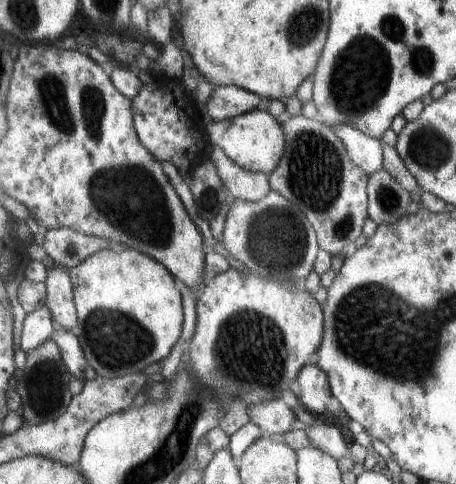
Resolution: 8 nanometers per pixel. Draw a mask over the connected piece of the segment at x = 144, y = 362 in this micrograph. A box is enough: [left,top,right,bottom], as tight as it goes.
[68,247,184,380]

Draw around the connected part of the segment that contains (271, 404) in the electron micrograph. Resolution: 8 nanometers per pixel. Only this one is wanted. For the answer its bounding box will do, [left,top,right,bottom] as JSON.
[247,399,296,435]

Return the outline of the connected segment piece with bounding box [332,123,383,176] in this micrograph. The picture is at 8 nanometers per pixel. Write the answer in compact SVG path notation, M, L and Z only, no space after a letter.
M339 124L332 128L342 140L352 162L368 176L383 168L383 148L380 139L360 132L351 124Z

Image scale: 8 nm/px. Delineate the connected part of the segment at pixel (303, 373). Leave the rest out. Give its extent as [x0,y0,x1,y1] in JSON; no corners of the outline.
[295,361,343,418]

